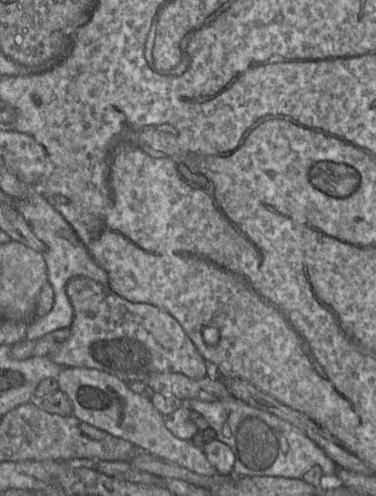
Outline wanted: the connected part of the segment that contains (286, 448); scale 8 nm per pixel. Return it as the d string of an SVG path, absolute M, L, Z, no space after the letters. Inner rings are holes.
M233 396L214 402L191 399L186 401L186 404L192 411L200 413L205 418L209 427L215 430L216 439L227 445L233 452L234 465L230 474L232 476L269 476L302 479L303 475L315 465L320 466L322 475L336 475L339 467L327 457L322 449L298 428L273 414L254 408Z

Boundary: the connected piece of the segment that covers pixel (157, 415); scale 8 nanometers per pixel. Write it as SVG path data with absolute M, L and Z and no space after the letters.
M63 367L57 375L58 389L72 404L72 415L112 436L132 443L137 449L173 462L204 476L216 475L203 451L190 440L175 437L165 426L164 416L154 407L151 399L133 392L121 379L97 369Z

